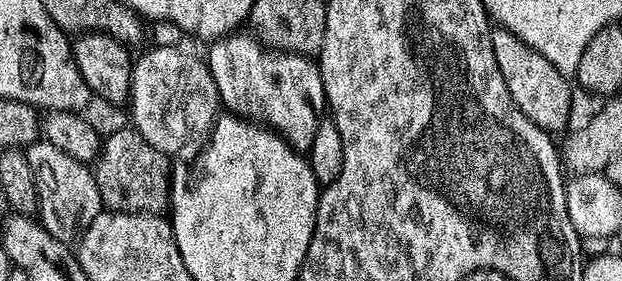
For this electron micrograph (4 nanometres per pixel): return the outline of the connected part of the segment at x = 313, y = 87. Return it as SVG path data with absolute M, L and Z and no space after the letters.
M237 31L229 33L227 37L218 37L207 46L207 49L208 70L210 75L214 75L214 87L218 87L221 106L229 114L257 122L271 129L291 149L307 154L310 143L314 143L314 134L318 131L318 123L326 113L319 64L311 57L303 57L297 53L277 53L274 49L268 49L248 31Z

